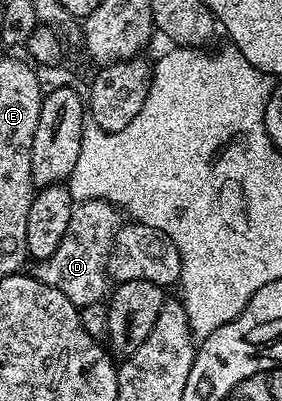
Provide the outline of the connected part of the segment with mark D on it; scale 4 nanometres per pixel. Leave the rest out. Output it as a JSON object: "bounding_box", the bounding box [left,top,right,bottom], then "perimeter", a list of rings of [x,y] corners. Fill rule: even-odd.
{"bounding_box":[30,201,122,307],"perimeter":[[[82,201],[73,208],[70,215],[70,227],[66,227],[66,235],[62,243],[58,243],[58,251],[50,255],[44,261],[37,261],[30,269],[31,276],[37,277],[42,283],[62,291],[70,303],[77,307],[92,305],[95,301],[104,301],[110,293],[110,278],[106,268],[106,258],[109,249],[112,247],[112,240],[116,238],[122,226],[122,213],[117,206],[110,204],[108,201]]]}

